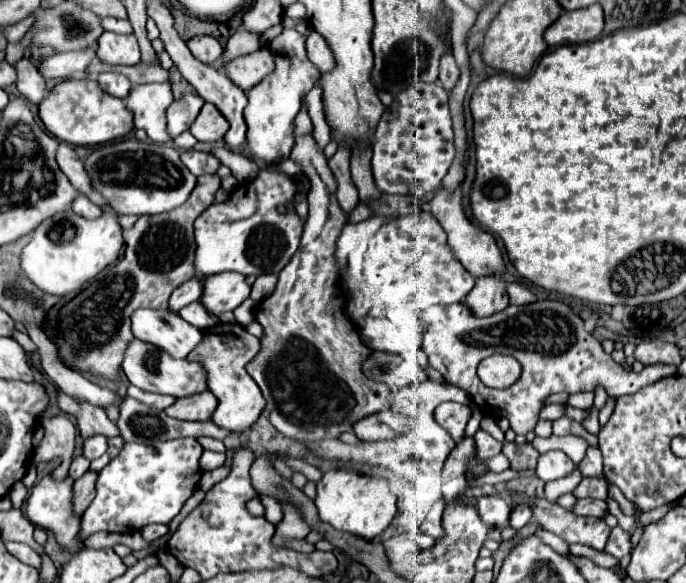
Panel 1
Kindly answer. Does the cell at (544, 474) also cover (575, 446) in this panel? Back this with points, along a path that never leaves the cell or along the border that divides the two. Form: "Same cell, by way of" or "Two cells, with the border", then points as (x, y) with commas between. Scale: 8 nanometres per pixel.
Two cells, with the border (541, 454), (560, 450), (567, 453), (568, 457), (577, 464)

